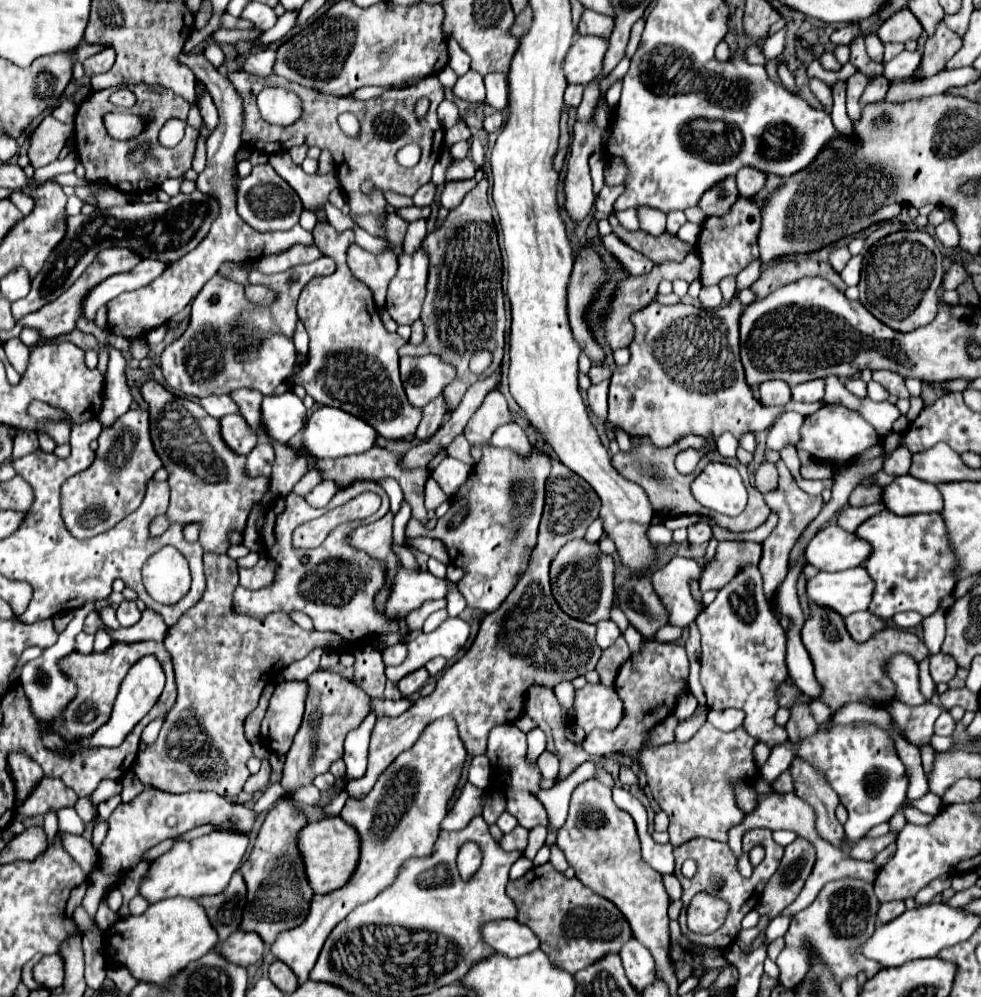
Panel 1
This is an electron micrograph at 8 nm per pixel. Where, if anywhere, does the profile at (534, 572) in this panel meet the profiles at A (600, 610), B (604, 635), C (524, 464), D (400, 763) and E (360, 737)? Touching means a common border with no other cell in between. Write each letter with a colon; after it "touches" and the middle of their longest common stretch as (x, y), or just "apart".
A: touches (551, 588)
B: touches (595, 638)
C: touches (537, 537)
D: touches (412, 745)
E: touches (367, 758)

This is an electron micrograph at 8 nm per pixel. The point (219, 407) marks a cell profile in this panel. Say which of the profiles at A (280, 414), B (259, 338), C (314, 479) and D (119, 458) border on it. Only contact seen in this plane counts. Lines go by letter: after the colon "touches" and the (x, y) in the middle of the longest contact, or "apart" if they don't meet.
A: apart
B: touches (214, 394)
C: apart
D: apart

